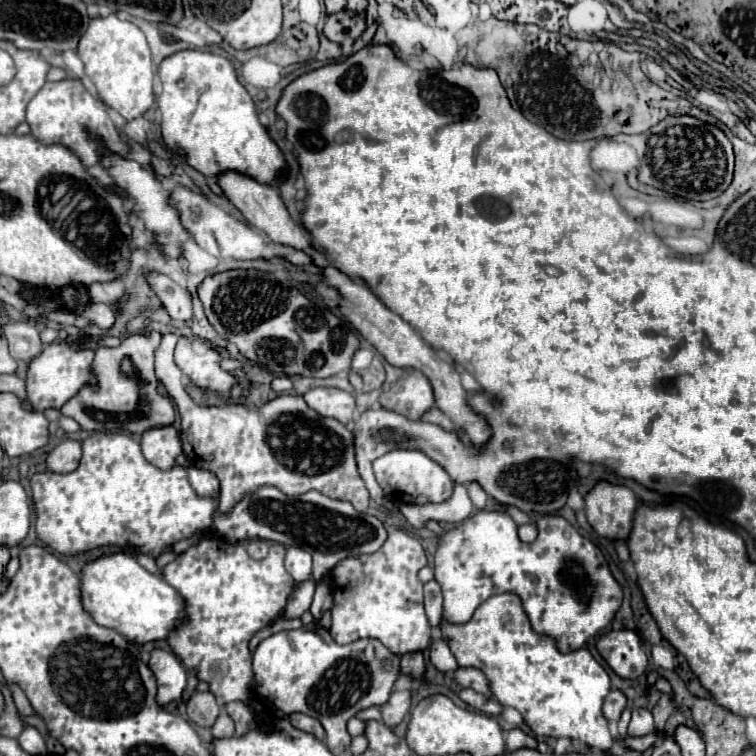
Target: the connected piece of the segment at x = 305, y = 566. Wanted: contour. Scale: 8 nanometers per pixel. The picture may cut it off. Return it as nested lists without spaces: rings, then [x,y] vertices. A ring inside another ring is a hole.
[[[291,546],[287,548],[287,556],[285,556],[285,568],[287,572],[293,576],[293,580],[305,582],[313,576],[313,564],[311,564],[311,554],[305,552],[303,548]]]

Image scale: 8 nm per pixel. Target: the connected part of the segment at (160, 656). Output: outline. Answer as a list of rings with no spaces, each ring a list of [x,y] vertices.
[[[153,650],[149,668],[157,678],[157,704],[167,706],[169,702],[179,700],[187,684],[187,672],[179,658],[173,652]]]

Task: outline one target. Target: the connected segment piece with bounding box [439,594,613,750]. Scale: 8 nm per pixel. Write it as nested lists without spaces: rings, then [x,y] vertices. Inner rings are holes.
[[[515,594],[491,596],[469,622],[451,624],[441,620],[439,628],[457,664],[481,670],[487,676],[491,694],[503,706],[519,710],[537,736],[579,738],[599,750],[613,746],[613,736],[601,714],[603,698],[611,688],[609,674],[587,648],[561,654],[551,638],[535,634]]]

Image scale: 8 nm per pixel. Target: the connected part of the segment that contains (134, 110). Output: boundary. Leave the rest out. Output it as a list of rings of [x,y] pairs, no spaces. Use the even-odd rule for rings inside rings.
[[[115,14],[105,18],[93,18],[89,28],[79,40],[77,54],[83,60],[85,74],[97,86],[101,100],[117,110],[125,120],[143,116],[153,104],[153,78],[158,73],[159,64],[153,62],[151,48],[147,46],[145,34],[129,20],[119,20]]]

